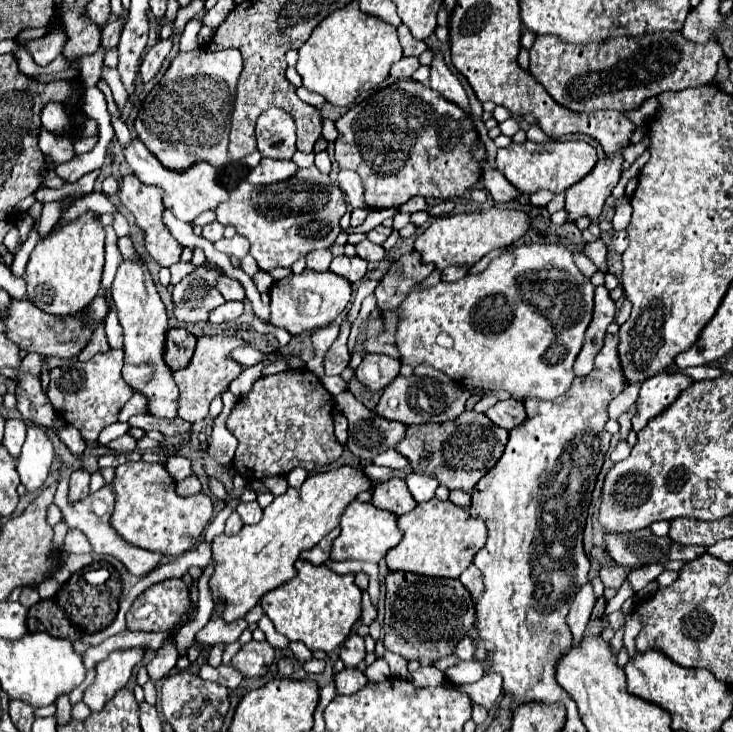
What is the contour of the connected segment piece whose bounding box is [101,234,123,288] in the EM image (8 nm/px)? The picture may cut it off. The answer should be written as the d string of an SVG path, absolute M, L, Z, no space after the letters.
M107 234L107 238L105 238L105 270L103 270L103 280L101 280L103 288L111 288L111 282L115 278L115 272L117 272L121 260L123 260L123 256L117 248L117 234Z

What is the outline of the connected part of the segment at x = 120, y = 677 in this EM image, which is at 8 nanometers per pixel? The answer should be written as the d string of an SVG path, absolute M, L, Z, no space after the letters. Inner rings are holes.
M121 648L113 650L105 660L97 662L97 678L85 690L83 702L99 712L131 678L131 670L141 662L145 648Z

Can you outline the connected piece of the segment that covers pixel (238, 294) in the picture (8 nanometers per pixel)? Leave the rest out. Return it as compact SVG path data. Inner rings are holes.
M221 276L217 288L219 288L219 292L221 292L227 300L239 300L239 302L243 302L243 300L247 298L247 296L245 296L245 288L243 288L241 282L235 280L235 278Z

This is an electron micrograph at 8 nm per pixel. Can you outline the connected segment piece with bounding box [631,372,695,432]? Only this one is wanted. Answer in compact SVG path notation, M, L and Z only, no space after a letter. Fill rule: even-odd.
M661 372L649 382L641 384L641 394L637 400L637 412L633 416L633 430L643 430L649 420L661 414L669 404L673 404L683 390L687 390L695 380L681 372Z

